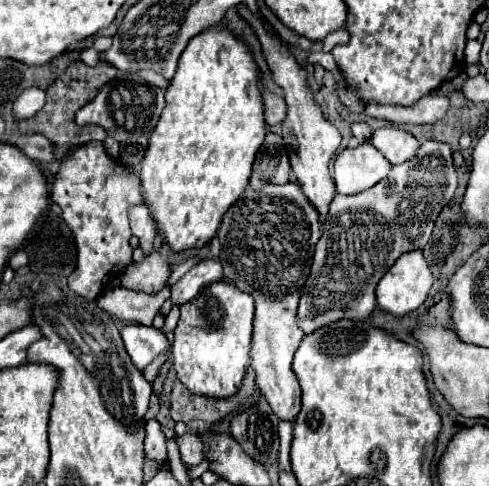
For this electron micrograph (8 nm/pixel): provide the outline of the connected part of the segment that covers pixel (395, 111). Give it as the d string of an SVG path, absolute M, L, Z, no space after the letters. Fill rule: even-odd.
M431 91L427 97L423 95L415 105L411 107L399 107L399 105L375 105L369 103L365 105L365 115L375 117L375 119L385 119L391 123L435 123L445 117L449 109L449 97Z

